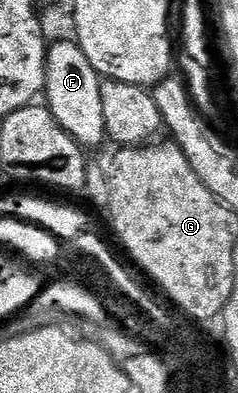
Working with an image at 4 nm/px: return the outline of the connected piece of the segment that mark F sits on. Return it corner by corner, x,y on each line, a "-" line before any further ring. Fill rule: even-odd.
76,40
57,41
48,46
45,55
44,100
55,115
55,119
77,140
82,147
106,144
105,124
103,123
103,99
101,98
102,78
91,67
87,55
83,55

